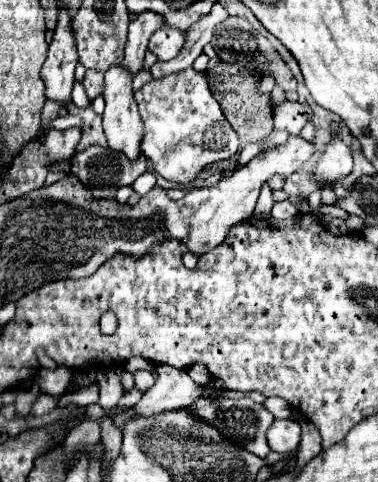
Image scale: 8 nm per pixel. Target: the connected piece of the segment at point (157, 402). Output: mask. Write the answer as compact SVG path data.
M156 364L154 371L156 371L156 383L144 393L144 397L140 399L140 403L130 409L128 413L120 413L114 423L120 427L122 425L122 419L124 417L130 417L130 415L158 415L158 413L164 413L164 411L172 411L172 409L180 409L180 407L188 407L192 403L196 403L198 399L220 399L222 397L222 391L224 391L224 383L220 379L210 379L206 385L198 385L194 383L190 378L190 375L182 369L176 369L174 367L166 367L169 365Z

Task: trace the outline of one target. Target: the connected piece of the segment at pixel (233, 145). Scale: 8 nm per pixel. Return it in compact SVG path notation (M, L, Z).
M188 67L174 75L146 83L134 97L146 127L144 155L166 181L188 185L204 167L230 159L240 151L240 139L222 115L220 105L214 101L204 73Z

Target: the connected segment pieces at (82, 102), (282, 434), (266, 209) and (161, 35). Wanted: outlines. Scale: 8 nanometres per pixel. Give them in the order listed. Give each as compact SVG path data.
M77 80L74 81L72 89L72 101L80 108L85 108L90 104L84 86Z
M276 419L266 433L266 439L272 451L294 451L300 443L300 425L292 419Z
M264 185L261 190L260 197L255 206L253 216L256 218L267 219L270 217L271 209L274 205L272 198L272 190L268 185Z
M164 25L150 37L148 51L152 51L158 61L170 61L180 53L180 49L184 47L184 41L186 41L184 31Z

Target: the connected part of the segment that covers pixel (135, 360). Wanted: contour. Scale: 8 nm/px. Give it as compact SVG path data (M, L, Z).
M131 357L125 363L125 370L134 373L137 370L152 371L153 364L142 357Z

